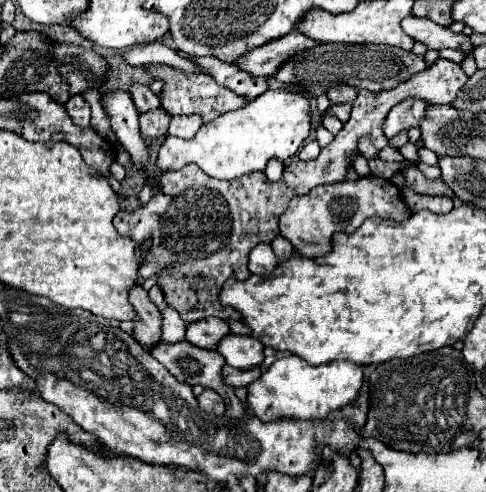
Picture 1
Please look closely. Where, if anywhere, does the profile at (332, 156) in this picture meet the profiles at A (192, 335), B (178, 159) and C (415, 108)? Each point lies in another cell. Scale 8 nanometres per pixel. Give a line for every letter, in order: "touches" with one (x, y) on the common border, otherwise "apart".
A: touches (207, 317)
B: touches (210, 175)
C: touches (395, 105)

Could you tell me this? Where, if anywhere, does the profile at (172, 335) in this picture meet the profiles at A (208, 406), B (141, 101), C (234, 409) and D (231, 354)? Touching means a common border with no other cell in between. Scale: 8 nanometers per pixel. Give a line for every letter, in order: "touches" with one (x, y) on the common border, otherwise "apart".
A: apart
B: apart
C: touches (172, 342)
D: apart

